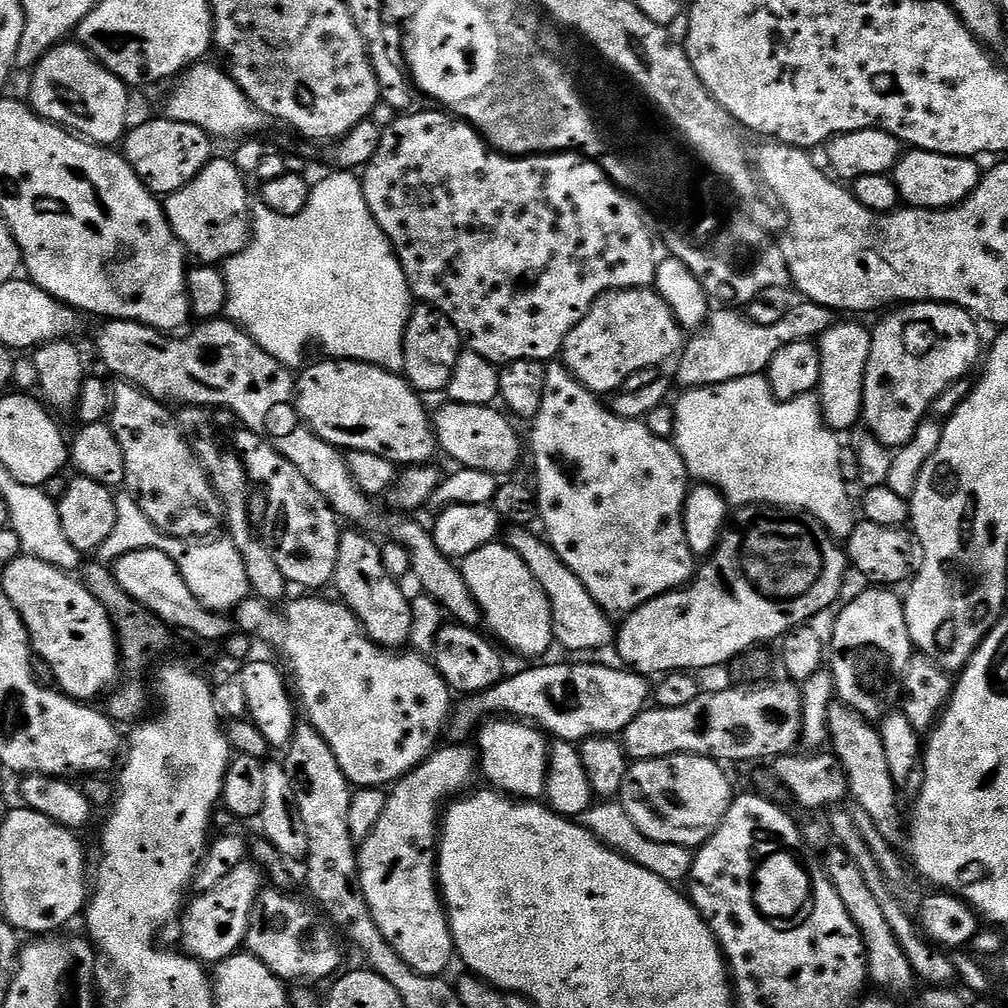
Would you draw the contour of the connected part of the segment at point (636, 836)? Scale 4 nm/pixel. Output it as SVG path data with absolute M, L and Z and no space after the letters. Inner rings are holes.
M604 800L595 803L580 817L582 826L592 835L612 848L615 852L622 853L628 860L632 860L643 869L658 874L668 883L681 883L691 875L693 851L689 848L678 846L676 843L658 843L654 839L648 839L636 826L627 814L624 805L618 800Z

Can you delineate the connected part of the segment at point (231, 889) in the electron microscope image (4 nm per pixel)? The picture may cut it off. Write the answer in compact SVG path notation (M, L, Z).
M245 862L224 881L218 882L214 890L199 893L195 897L197 900L193 904L191 901L179 917L179 947L192 959L201 962L219 962L236 955L247 941L252 913L256 911L261 891L265 887L264 880L266 882L265 873L255 863Z

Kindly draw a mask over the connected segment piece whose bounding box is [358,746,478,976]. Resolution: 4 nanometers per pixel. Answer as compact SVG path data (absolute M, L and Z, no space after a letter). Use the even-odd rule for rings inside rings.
M437 747L418 767L391 785L386 810L382 810L378 826L374 826L370 838L366 838L358 848L362 894L370 906L370 914L374 914L374 922L378 922L378 930L382 930L386 942L394 946L411 968L427 976L447 973L448 963L454 960L452 931L436 875L436 845L442 809L449 802L463 797L473 787L472 779L478 776L478 756L471 747L447 747Z

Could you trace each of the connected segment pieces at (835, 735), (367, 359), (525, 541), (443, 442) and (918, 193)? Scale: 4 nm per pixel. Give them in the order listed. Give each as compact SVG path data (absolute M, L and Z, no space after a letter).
M839 702L833 703L828 711L827 739L832 742L831 751L838 758L848 775L848 791L851 799L860 803L860 808L872 819L874 827L880 831L884 840L901 839L902 820L896 806L897 784L892 781L890 766L886 763L886 750L882 750L882 738L879 731L869 721L856 715L851 708Z
M336 170L331 174L333 176L328 176L325 180L315 181L312 184L312 193L306 202L306 210L302 210L302 214L297 216L279 216L274 214L274 210L270 210L265 204L259 202L251 205L250 235L247 243L236 256L228 257L222 264L222 271L226 278L226 294L228 295L224 311L227 319L239 326L259 348L266 350L266 354L273 356L279 364L283 364L289 370L299 369L305 363L304 351L311 344L321 344L328 351L325 353L337 360L360 360L364 364L386 368L389 372L403 373L404 331L408 325L408 315L414 307L414 297L408 285L408 279L402 270L400 260L396 257L396 251L392 248L391 240L378 226L374 214L370 214L370 206L366 206L361 177L352 170Z
M512 526L507 529L508 537L506 543L530 566L530 574L542 586L546 598L550 602L552 611L552 635L557 645L561 644L568 652L592 652L595 648L604 648L613 643L614 624L610 621L609 613L604 612L590 598L586 586L578 582L578 578L573 574L561 560L558 554L548 545L547 539L538 537L524 526Z
M444 402L437 412L431 413L430 419L439 451L445 452L453 460L453 465L482 470L497 478L515 473L512 471L520 464L520 436L511 424L513 421L499 407Z
M908 150L897 160L890 175L901 201L910 208L955 208L980 185L982 168L970 156Z

